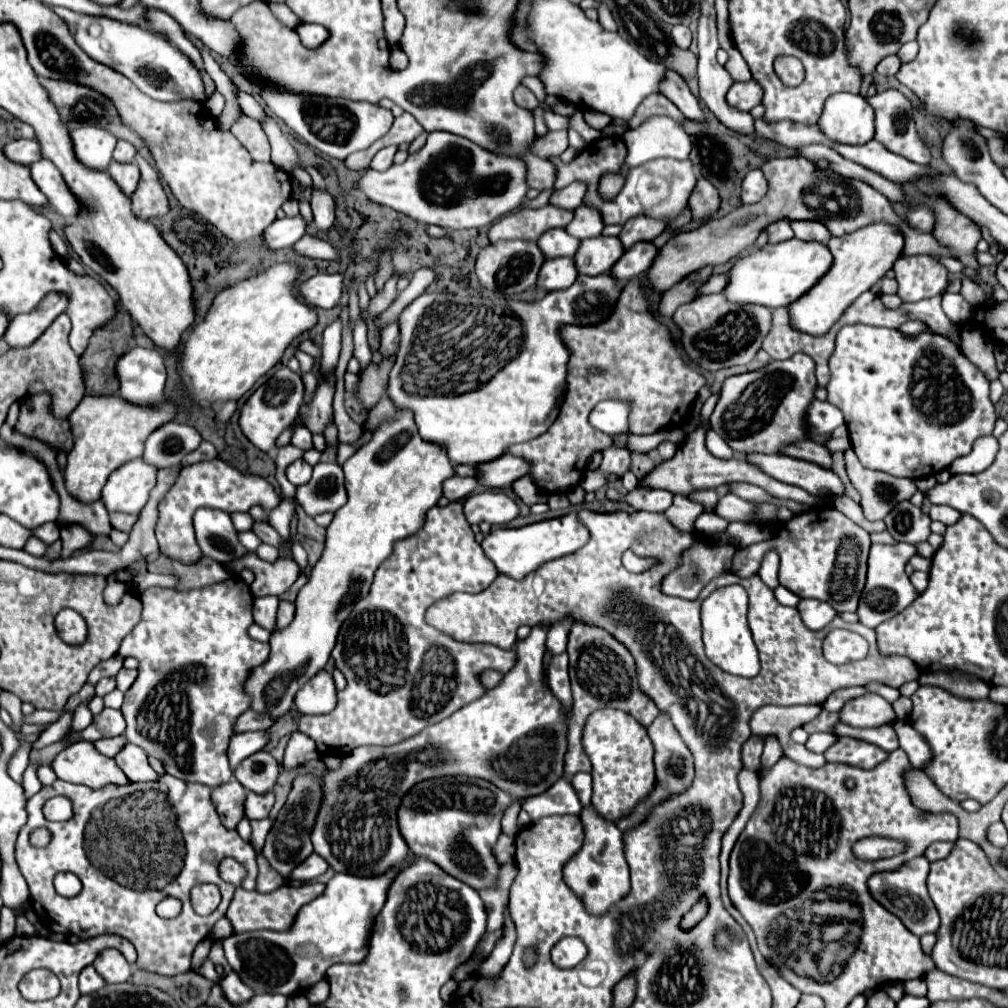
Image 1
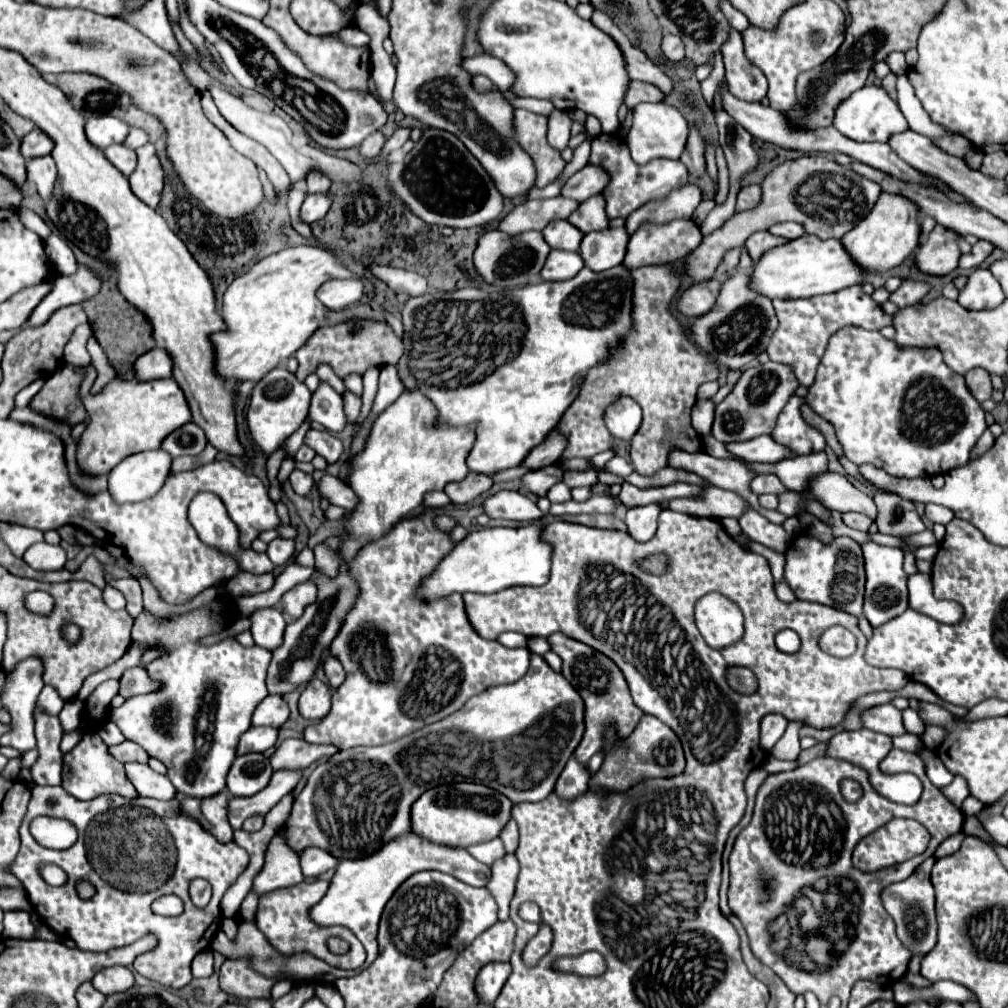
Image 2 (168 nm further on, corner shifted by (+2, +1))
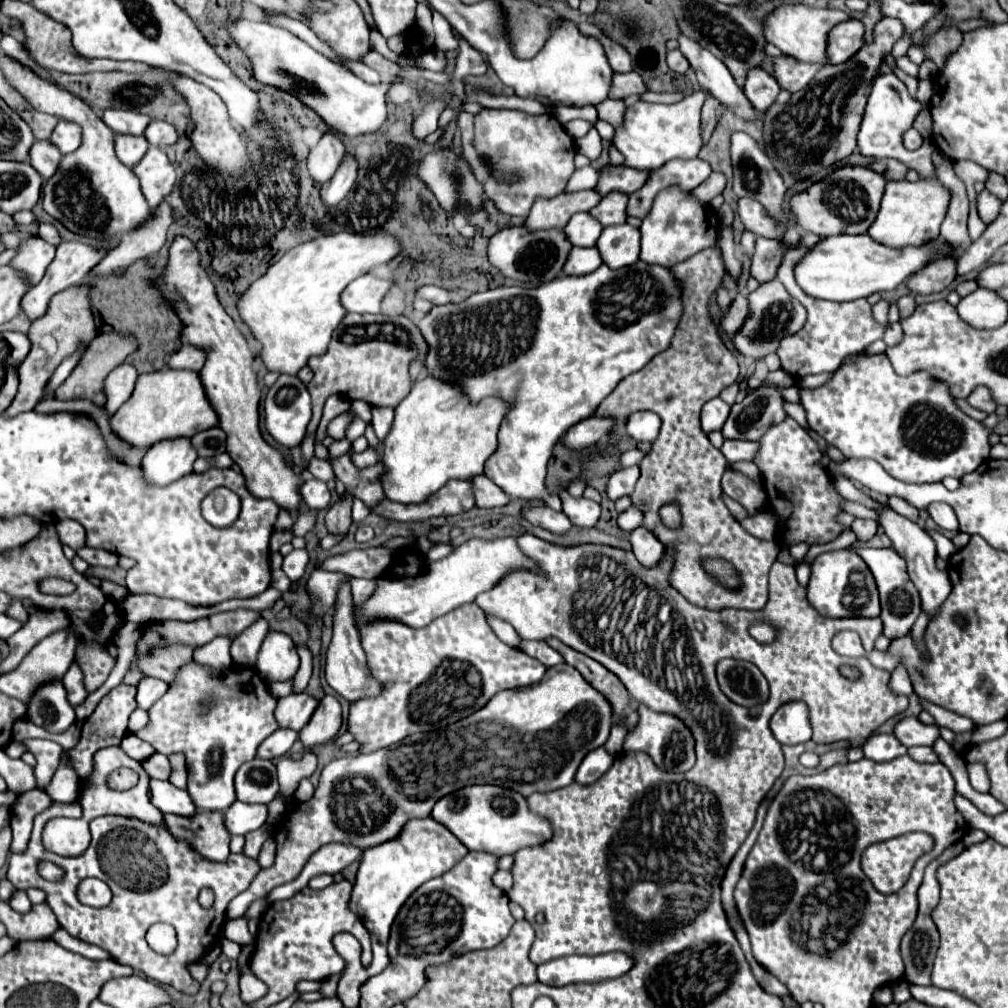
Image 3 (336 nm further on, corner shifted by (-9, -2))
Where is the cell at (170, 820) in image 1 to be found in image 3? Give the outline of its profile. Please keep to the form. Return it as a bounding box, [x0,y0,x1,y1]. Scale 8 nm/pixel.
[6,803,260,995]

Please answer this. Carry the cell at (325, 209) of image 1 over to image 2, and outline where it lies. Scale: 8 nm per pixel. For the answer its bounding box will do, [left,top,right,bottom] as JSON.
[307,172,331,194]

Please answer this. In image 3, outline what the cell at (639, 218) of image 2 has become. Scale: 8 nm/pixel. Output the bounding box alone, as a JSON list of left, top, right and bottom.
[692,173,726,203]

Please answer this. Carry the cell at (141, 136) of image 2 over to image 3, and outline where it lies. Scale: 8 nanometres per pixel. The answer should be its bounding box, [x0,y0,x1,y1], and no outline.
[146,121,178,145]

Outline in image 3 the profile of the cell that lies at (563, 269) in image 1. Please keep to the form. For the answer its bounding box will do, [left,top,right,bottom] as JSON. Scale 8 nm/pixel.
[566,247,602,275]

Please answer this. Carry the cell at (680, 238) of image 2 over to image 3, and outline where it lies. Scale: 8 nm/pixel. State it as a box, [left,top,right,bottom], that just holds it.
[640,187,718,267]

